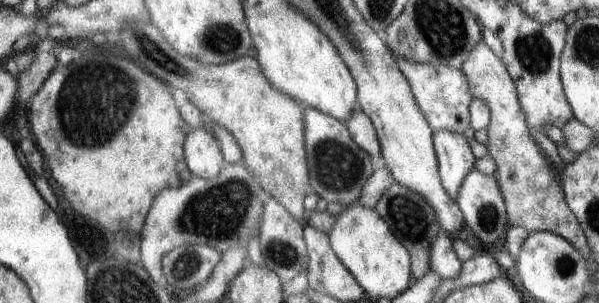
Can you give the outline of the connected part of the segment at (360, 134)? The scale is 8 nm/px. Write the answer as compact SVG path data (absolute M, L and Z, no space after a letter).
M360 108L356 110L354 117L350 117L346 123L356 142L373 156L378 166L381 166L383 163L383 148L372 118Z

